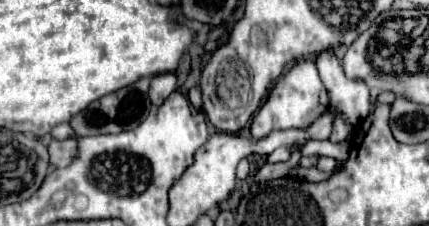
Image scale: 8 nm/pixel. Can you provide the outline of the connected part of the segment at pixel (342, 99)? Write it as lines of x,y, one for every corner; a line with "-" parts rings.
323,50
317,56
315,64
319,66
319,74
323,78
323,84
327,86
331,106
341,112
351,124
359,124
361,120
365,120
373,108
369,88
365,84
349,80
343,74
341,62
331,50

